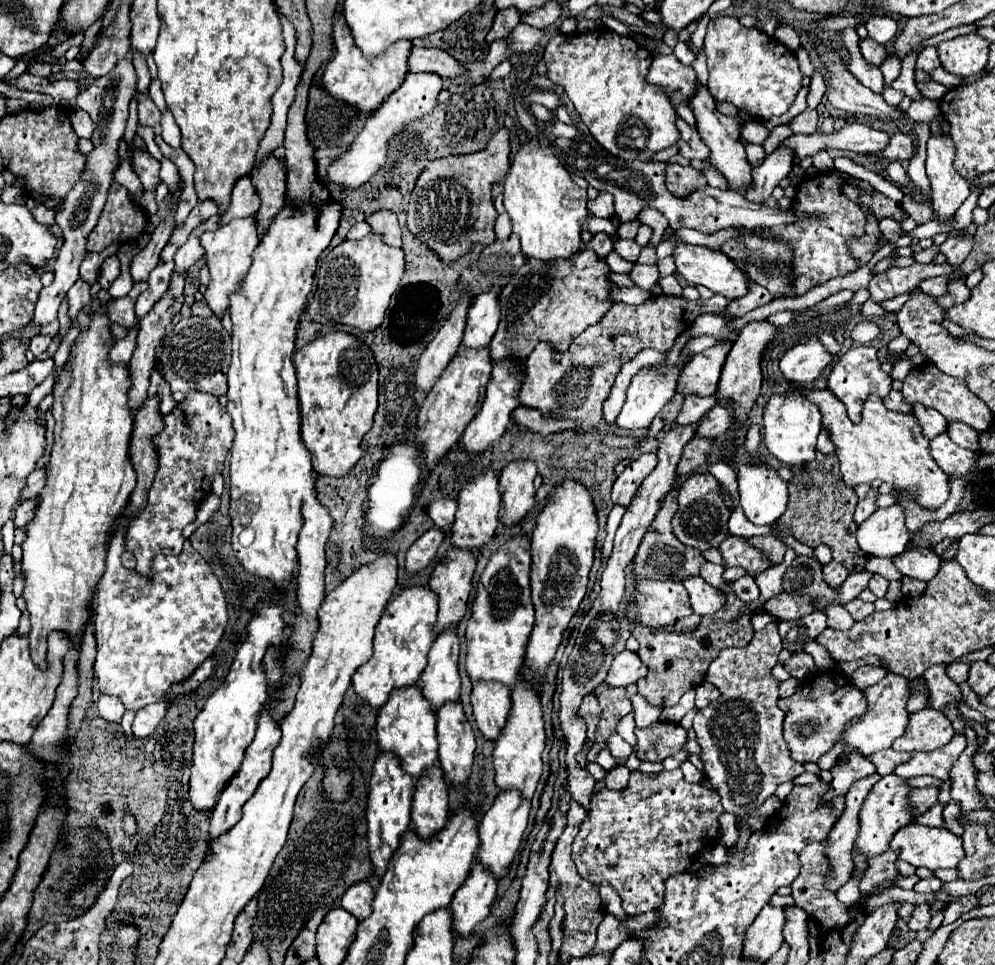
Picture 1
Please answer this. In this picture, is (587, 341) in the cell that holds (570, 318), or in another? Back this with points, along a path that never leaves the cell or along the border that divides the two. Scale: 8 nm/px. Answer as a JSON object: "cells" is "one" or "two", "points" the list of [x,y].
{"cells":"two","points":[[523,363],[531,354],[531,351],[542,342],[549,342],[555,351],[567,351],[575,337],[581,335],[585,329],[599,323],[616,302]]}

